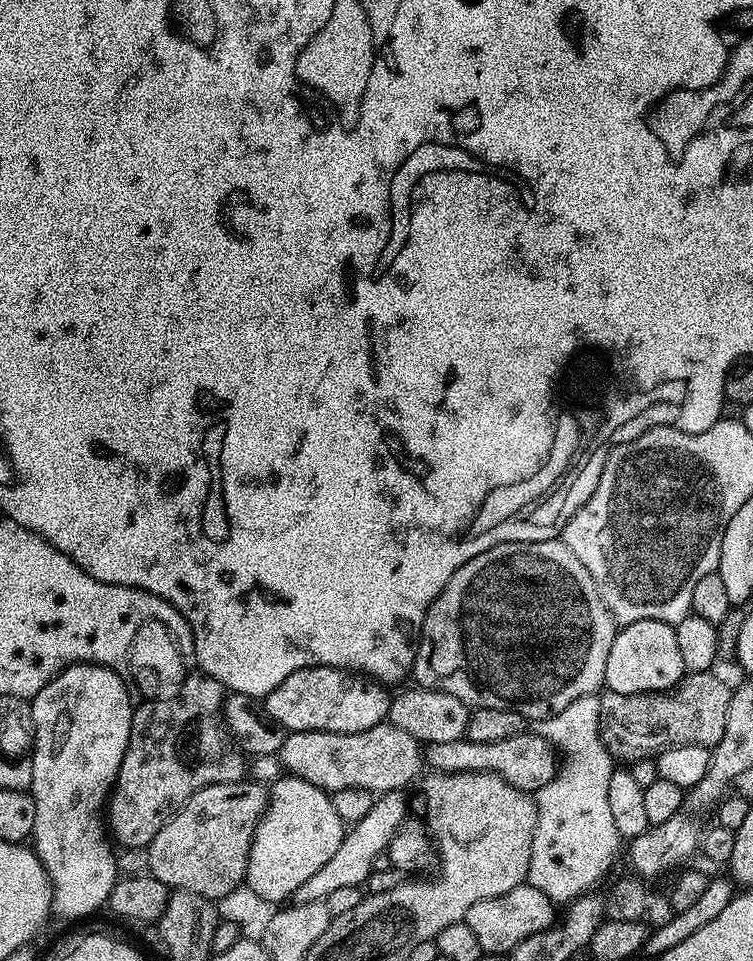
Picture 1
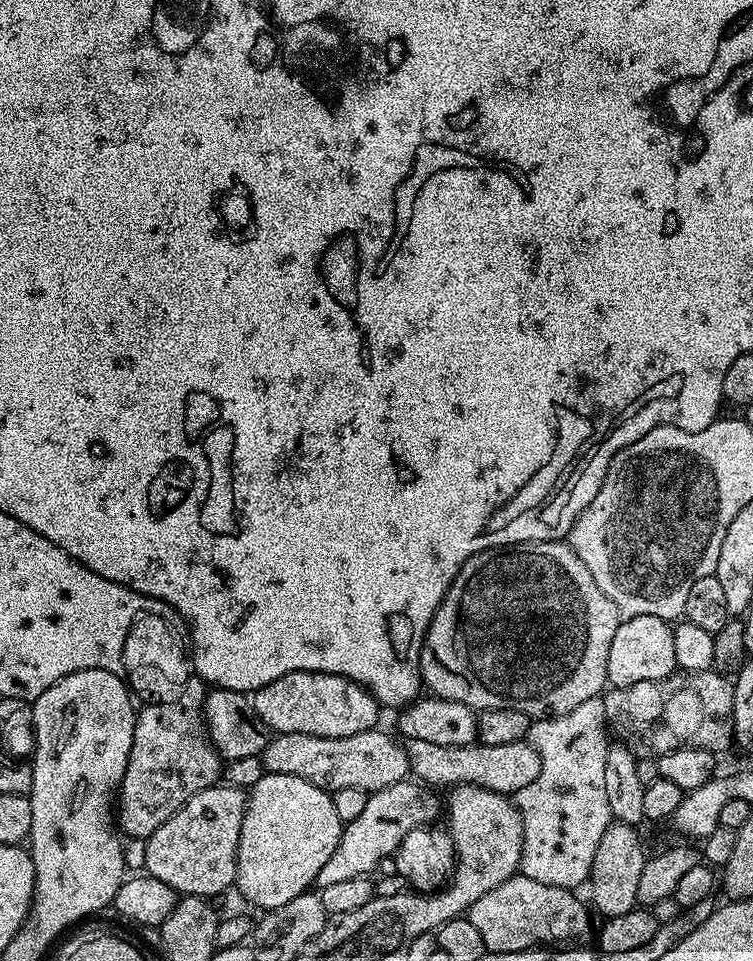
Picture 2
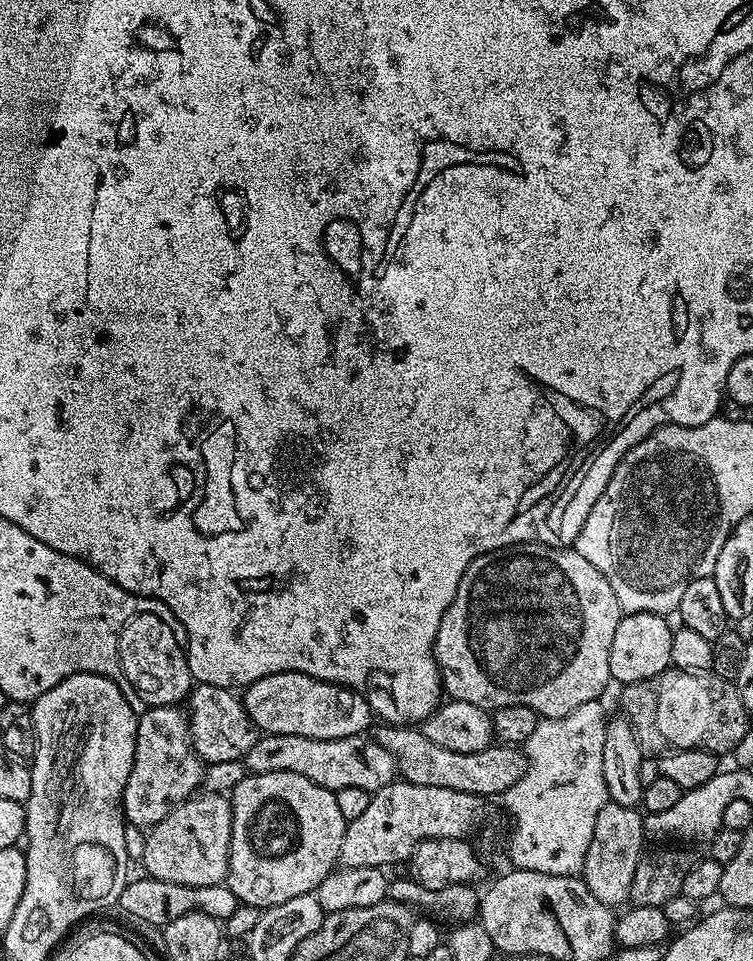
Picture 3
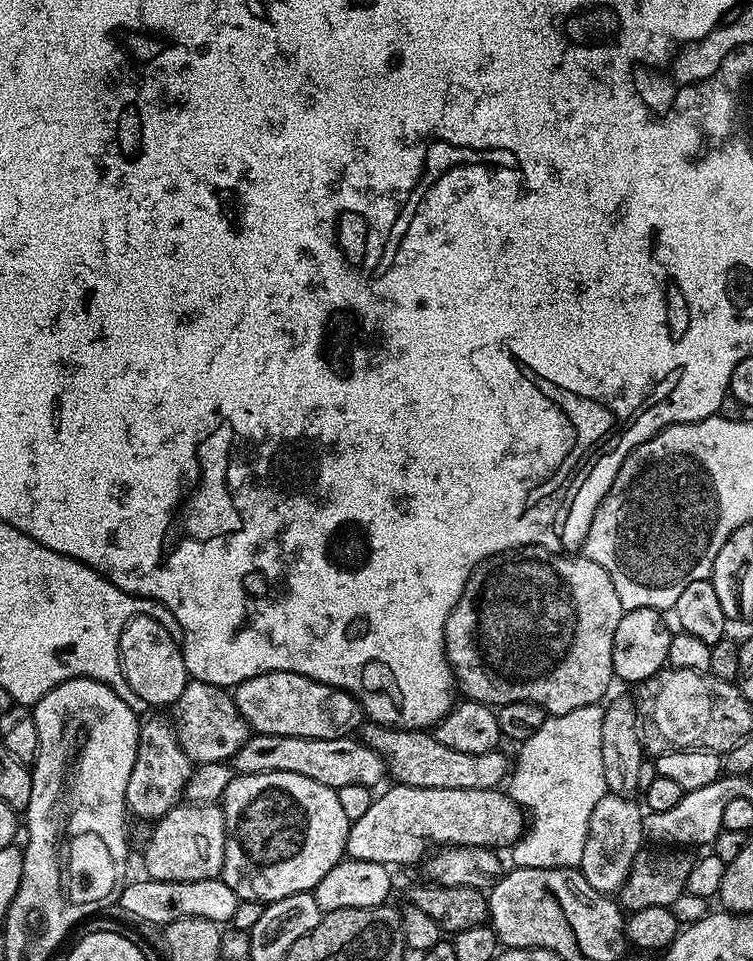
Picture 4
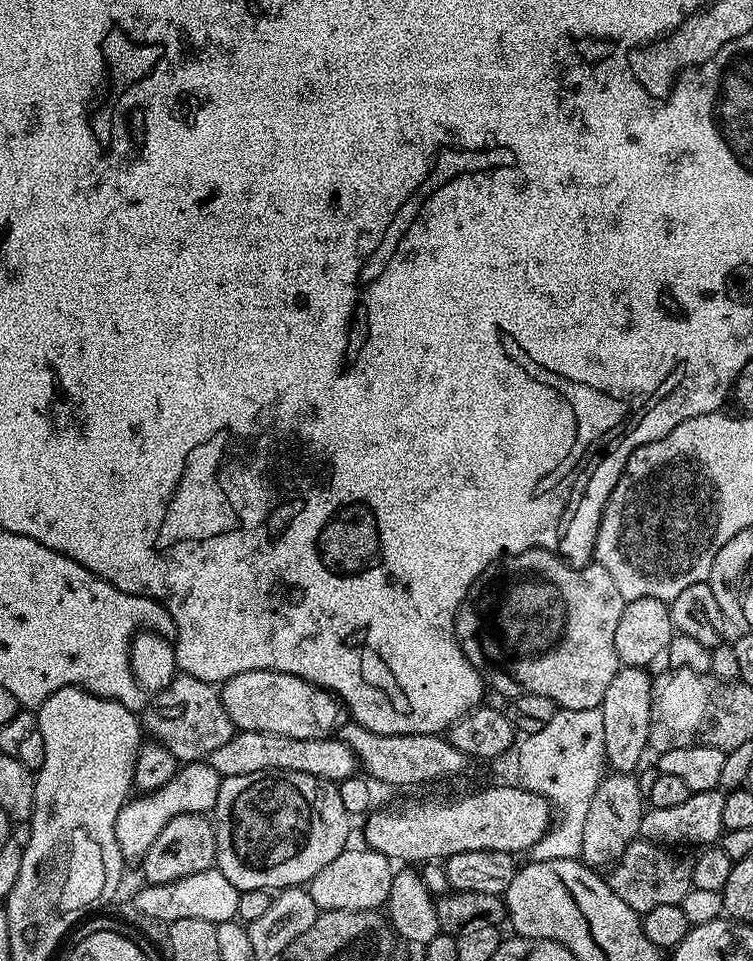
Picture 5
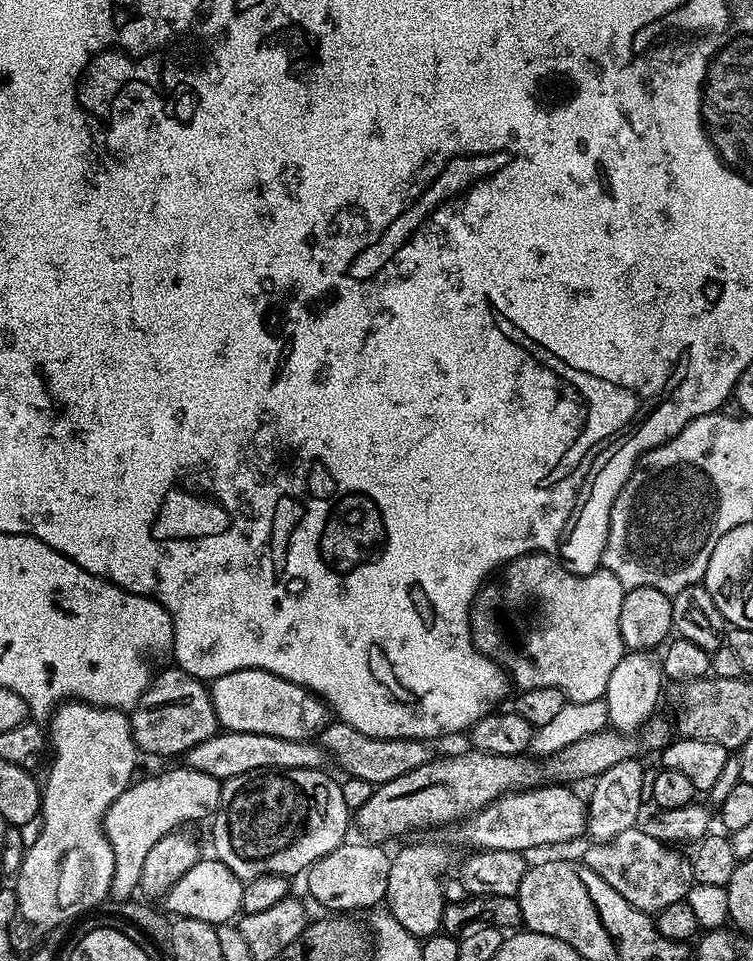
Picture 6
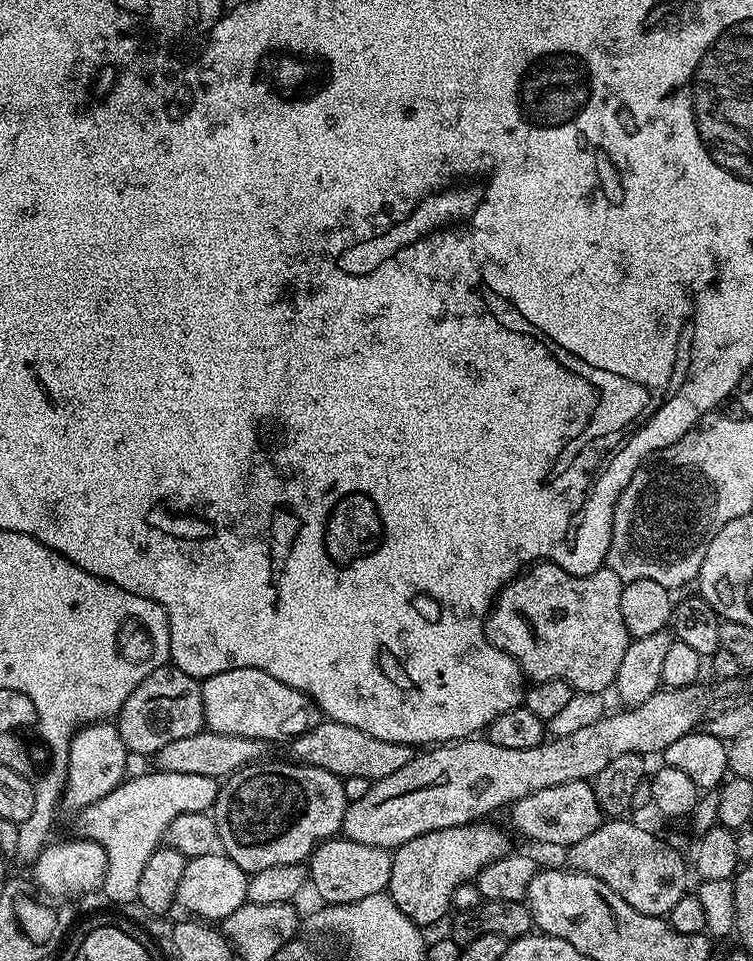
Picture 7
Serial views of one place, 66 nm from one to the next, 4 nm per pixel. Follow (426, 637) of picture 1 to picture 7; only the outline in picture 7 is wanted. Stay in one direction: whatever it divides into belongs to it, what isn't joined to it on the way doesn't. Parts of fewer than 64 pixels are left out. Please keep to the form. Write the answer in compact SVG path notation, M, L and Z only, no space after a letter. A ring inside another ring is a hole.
M537 562L527 570L521 571L520 575L514 580L508 581L503 588L500 589L500 595L496 597L488 614L488 619L484 622L484 632L488 635L488 640L495 648L501 648L506 654L510 654L518 662L518 666L524 672L525 677L529 681L537 680L564 680L576 692L598 692L607 693L616 683L616 675L618 674L618 666L622 662L622 654L626 654L630 637L626 630L626 622L622 622L622 614L620 613L620 589L622 582L618 578L618 574L614 574L611 568L605 566L599 568L594 574L586 574L585 576L575 576L566 570L562 570L562 566L551 562Z

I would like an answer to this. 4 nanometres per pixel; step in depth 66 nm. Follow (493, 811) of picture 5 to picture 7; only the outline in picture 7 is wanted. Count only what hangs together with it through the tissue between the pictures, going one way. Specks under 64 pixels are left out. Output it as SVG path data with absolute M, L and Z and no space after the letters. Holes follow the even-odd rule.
M587 780L562 782L562 786L538 790L511 805L511 812L513 833L516 831L518 835L537 840L540 844L553 844L561 850L571 848L574 842L582 842L582 838L594 834L594 830L598 830L606 820L605 813L600 810L595 787Z

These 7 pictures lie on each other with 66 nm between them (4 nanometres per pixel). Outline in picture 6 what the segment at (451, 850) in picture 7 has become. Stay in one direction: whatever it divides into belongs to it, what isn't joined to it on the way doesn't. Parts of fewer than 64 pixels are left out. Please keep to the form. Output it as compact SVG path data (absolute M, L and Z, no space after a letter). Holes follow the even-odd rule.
M412 844L392 856L390 878L386 886L387 911L392 913L405 930L417 938L437 935L444 922L444 888L440 879L448 868L448 852L440 844Z

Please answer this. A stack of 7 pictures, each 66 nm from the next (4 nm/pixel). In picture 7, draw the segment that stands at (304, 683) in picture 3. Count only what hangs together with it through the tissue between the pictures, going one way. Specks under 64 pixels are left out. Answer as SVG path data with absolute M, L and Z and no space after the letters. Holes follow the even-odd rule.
M222 670L222 674L203 677L200 689L204 727L209 732L265 742L291 742L311 728L318 716L317 709L305 692L294 690L294 686L286 686L286 682L278 682L278 678L266 674L266 670Z

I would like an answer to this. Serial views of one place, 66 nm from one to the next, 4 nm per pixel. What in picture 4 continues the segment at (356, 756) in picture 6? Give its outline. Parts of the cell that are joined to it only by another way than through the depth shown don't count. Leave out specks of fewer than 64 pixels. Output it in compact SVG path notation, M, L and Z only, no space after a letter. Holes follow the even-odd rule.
M365 723L358 732L359 739L386 762L386 772L398 784L406 786L422 786L423 788L441 788L442 790L486 790L500 788L510 772L510 760L503 756L503 751L486 754L462 754L459 750L450 750L450 746L442 746L435 735L428 730L411 728L388 728L384 724Z

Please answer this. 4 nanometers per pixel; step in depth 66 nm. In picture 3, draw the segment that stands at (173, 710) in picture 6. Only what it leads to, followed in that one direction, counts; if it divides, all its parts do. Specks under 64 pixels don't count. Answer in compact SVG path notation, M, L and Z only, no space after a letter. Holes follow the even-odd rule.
M196 684L186 700L186 715L194 750L208 764L243 760L258 738L256 723L246 714L243 699L230 688Z

